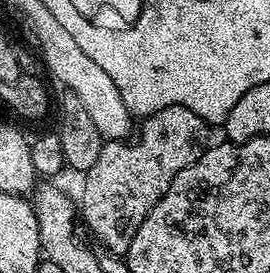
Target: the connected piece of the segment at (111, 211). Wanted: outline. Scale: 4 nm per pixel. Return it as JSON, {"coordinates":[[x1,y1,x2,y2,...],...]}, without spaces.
{"coordinates":[[167,106,141,122,144,123,141,126,139,123,136,142,105,141,98,160,83,175,84,191,78,197,78,214,83,225,84,222,88,225,107,253,117,256,127,255,134,232,142,228,142,220,166,196,174,176,202,157,209,141,209,127,204,119,185,106]]}

